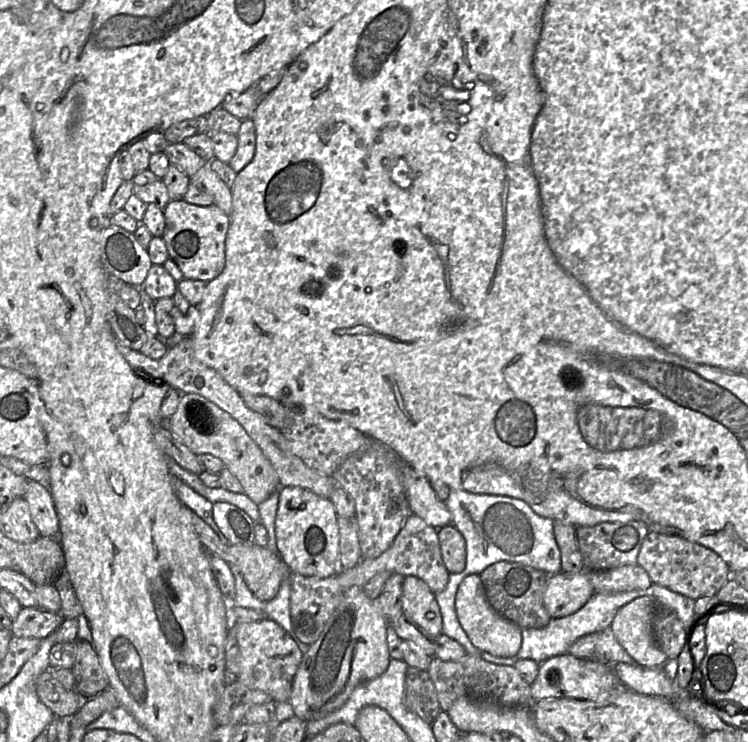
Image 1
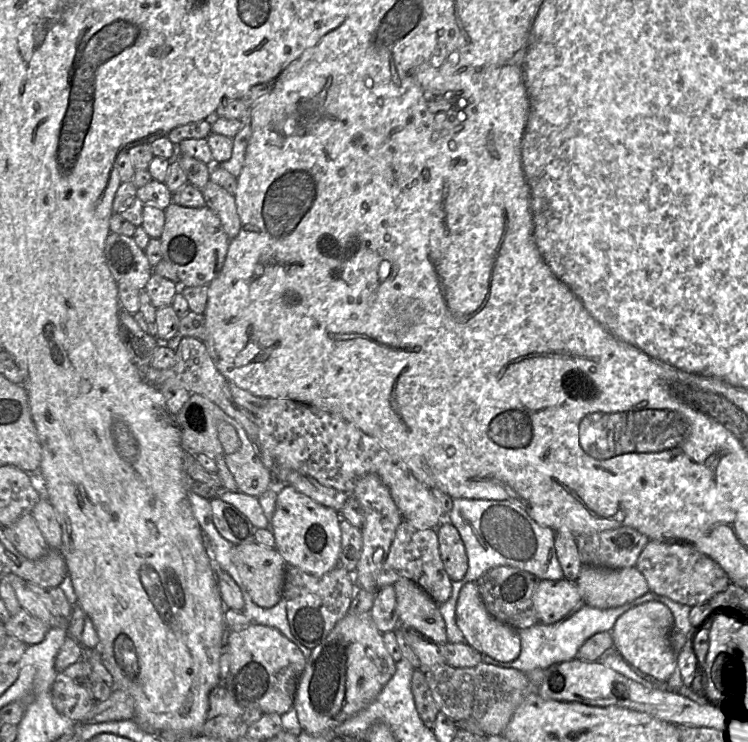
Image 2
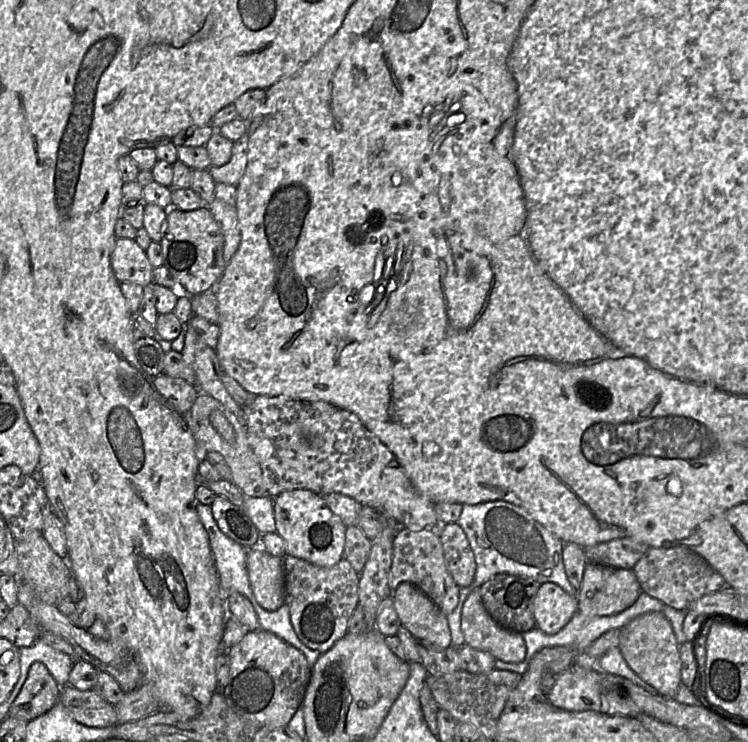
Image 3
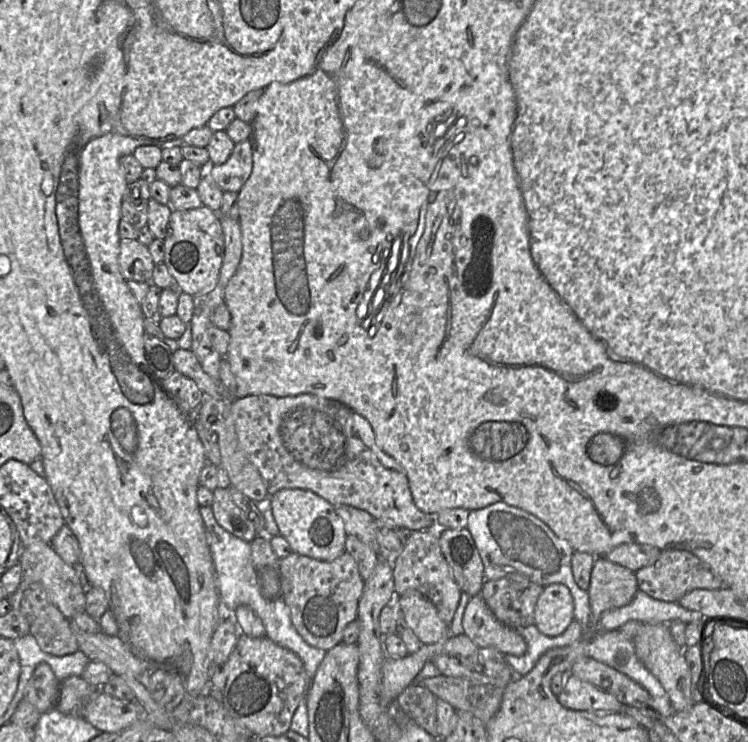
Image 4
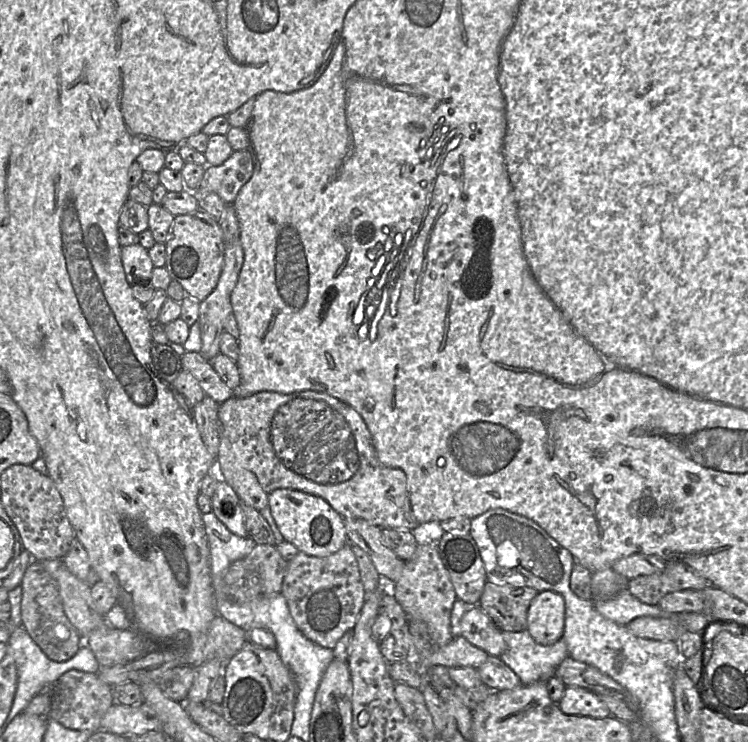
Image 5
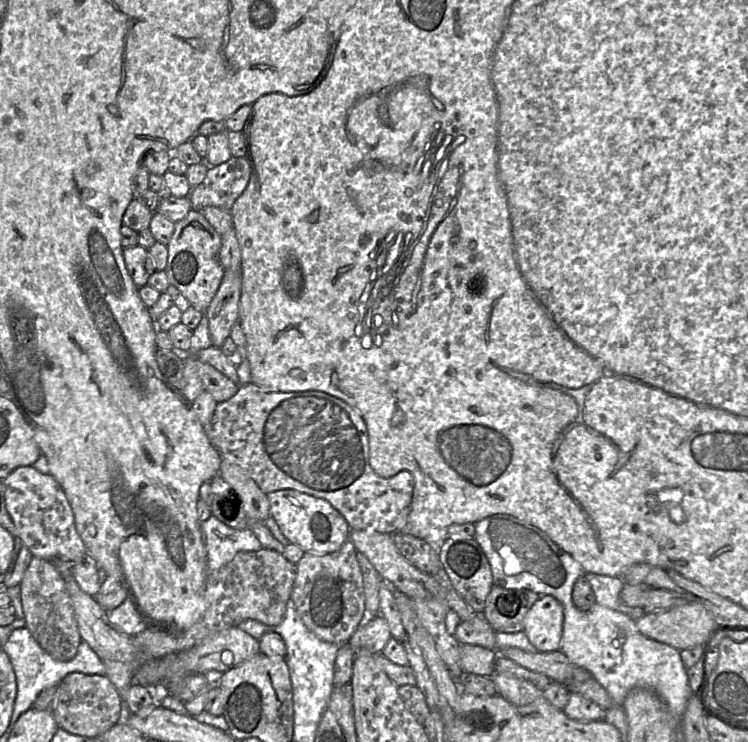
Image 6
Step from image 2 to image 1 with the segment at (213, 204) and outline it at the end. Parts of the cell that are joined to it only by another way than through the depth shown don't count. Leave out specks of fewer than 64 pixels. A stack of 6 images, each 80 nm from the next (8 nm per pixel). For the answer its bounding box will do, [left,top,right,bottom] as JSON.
[190,164,232,216]

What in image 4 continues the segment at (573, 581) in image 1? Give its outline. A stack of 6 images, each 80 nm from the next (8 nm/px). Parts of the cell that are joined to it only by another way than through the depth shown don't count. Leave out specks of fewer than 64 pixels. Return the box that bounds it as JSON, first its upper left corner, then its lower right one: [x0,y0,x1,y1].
[534,584,573,636]

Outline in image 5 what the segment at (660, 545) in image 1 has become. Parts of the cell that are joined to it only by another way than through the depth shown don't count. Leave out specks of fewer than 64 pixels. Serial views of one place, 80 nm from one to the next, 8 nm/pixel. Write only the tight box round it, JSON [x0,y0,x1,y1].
[627,561,713,605]

